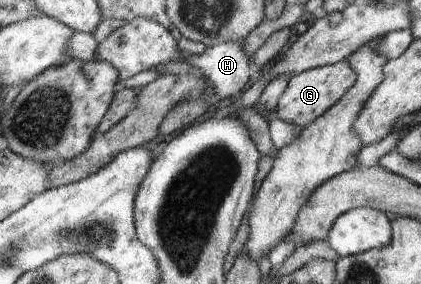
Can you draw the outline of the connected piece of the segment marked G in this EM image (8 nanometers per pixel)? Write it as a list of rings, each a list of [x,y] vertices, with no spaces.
[[[347,60],[291,76],[276,111],[278,117],[301,127],[308,126],[347,94],[355,80],[355,72],[351,69]]]

